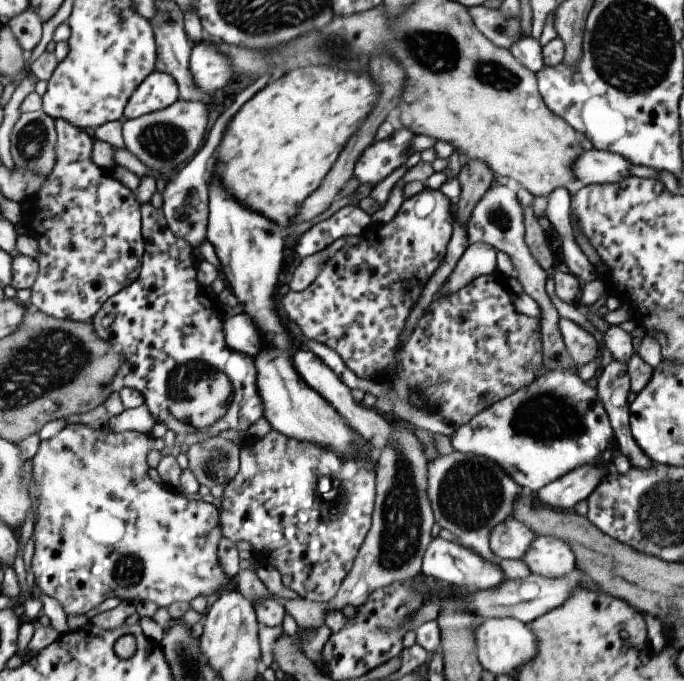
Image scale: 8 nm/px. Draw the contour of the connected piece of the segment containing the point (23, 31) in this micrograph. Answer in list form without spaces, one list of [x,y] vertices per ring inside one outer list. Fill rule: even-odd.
[[[31,7],[6,20],[5,23],[7,28],[13,32],[13,36],[17,38],[17,44],[20,44],[26,54],[29,54],[31,49],[37,46],[37,42],[41,38],[42,20]]]

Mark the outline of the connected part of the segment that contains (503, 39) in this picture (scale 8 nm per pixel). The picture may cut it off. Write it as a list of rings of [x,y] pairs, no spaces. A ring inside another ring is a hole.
[[[483,5],[469,6],[466,9],[469,23],[473,23],[489,42],[499,48],[508,49],[515,40],[524,37],[518,27],[518,16],[507,18],[508,16],[503,16],[499,10],[485,8]]]

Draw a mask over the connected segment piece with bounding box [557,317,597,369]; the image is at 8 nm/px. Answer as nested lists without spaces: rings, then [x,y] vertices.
[[[558,317],[557,324],[567,354],[576,369],[589,364],[597,354],[597,343],[593,335],[569,319]]]

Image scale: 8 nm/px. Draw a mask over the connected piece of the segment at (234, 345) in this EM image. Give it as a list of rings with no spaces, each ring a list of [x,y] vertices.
[[[239,313],[225,318],[222,325],[227,348],[246,354],[252,359],[259,354],[262,346],[260,332],[245,314]]]

